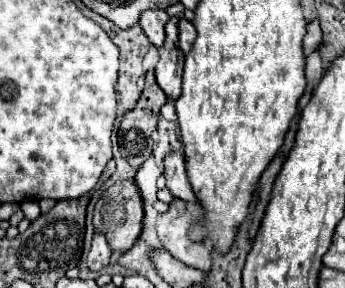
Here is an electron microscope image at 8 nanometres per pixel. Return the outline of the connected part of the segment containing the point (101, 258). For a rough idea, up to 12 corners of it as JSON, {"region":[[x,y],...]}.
{"region":[[94,234],[92,250],[86,260],[90,272],[100,272],[110,264],[104,234]]}

